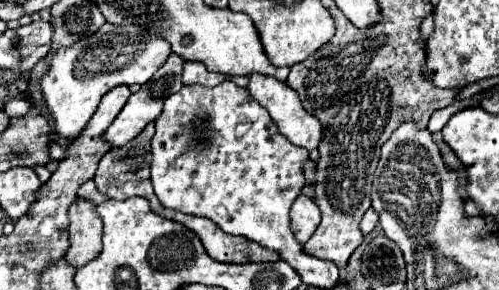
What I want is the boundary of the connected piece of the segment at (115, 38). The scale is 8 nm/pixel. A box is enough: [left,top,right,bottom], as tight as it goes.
[41,23,171,139]

